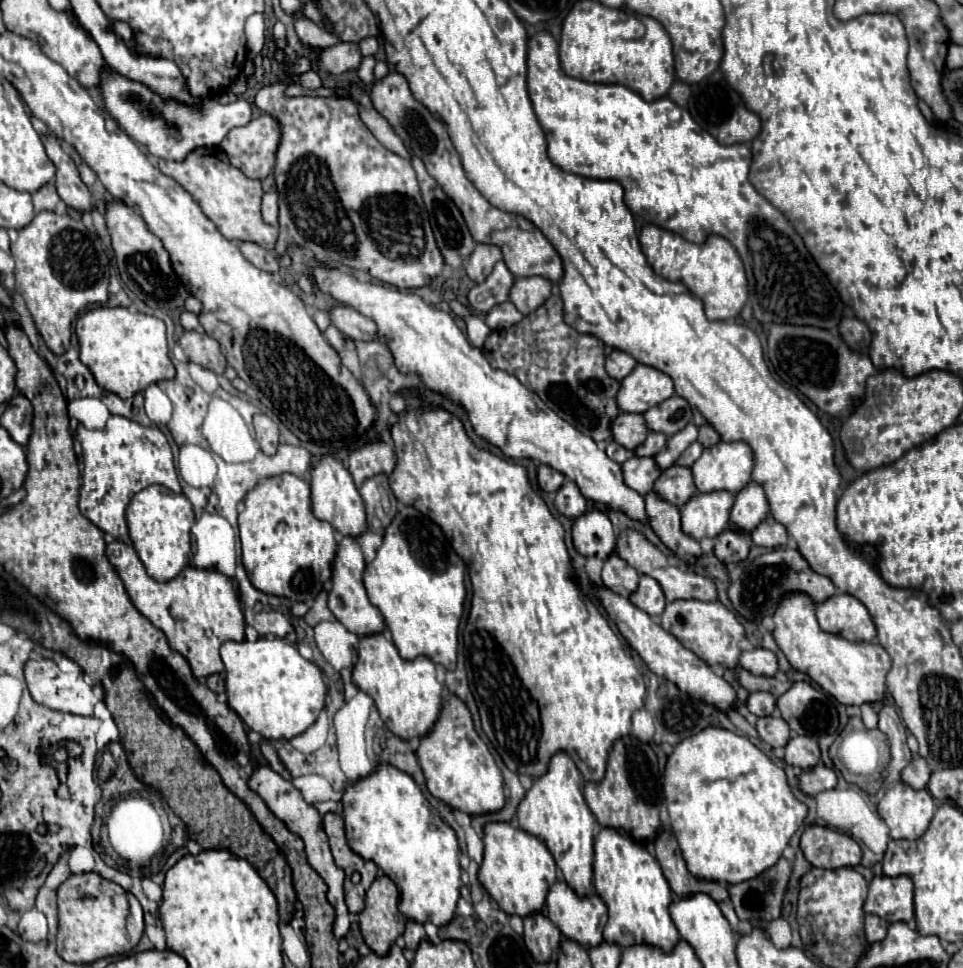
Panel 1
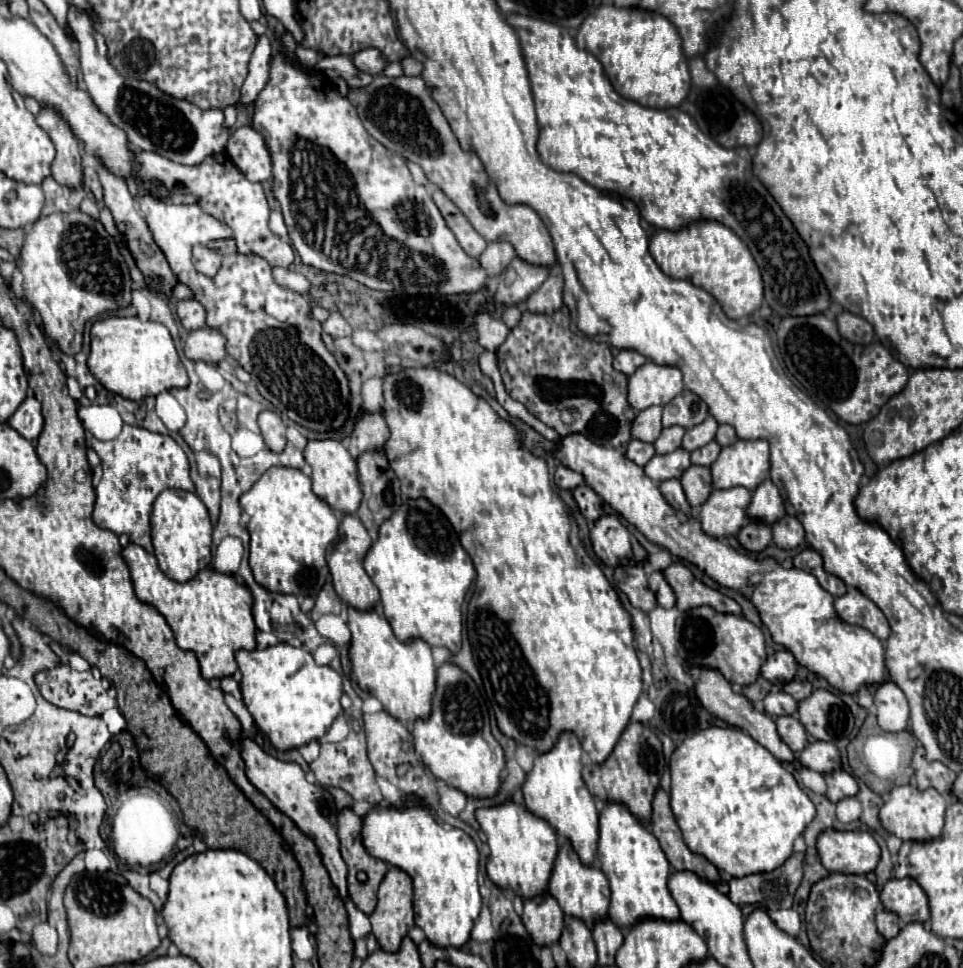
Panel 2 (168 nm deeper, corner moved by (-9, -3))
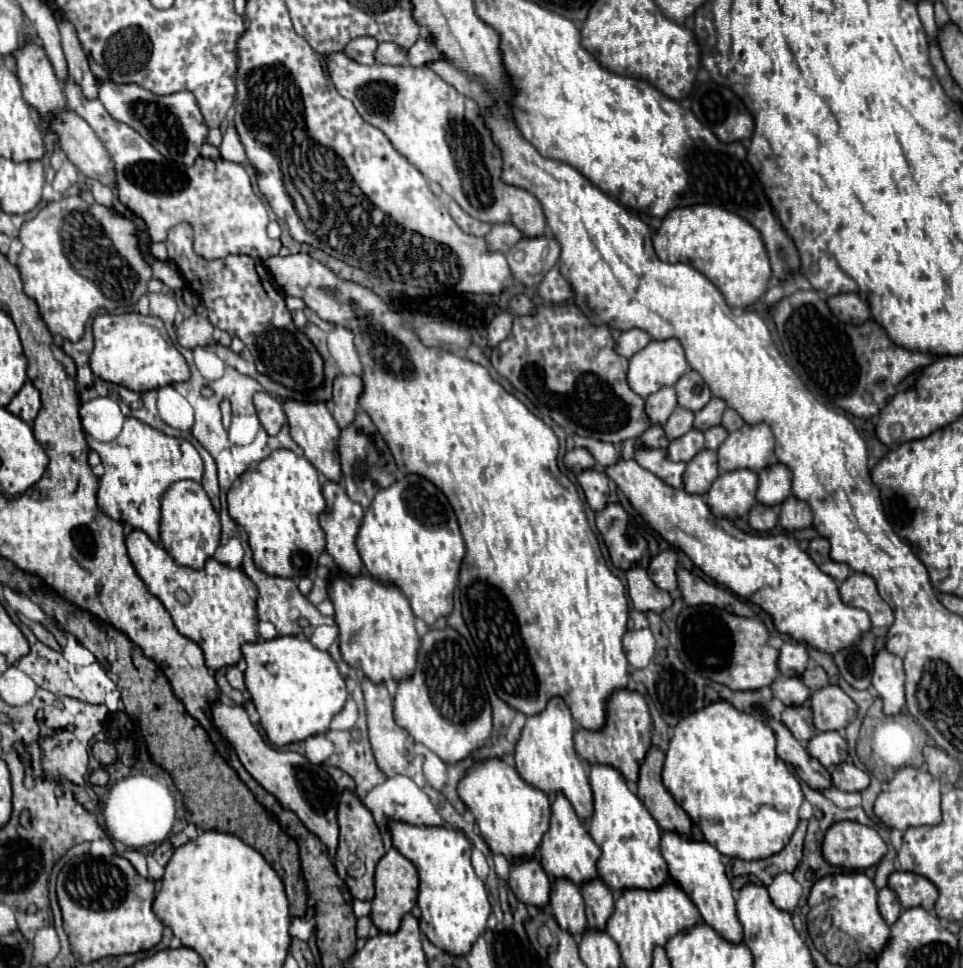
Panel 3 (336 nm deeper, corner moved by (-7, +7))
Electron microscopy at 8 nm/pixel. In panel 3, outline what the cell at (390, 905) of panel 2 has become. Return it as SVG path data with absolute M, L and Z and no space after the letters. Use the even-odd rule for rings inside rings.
M391 848L377 864L375 868L375 898L371 900L371 920L373 924L381 930L381 932L389 932L393 934L399 924L401 918L413 910L413 906L417 904L417 888L419 888L419 876L417 870L413 868L413 864L395 848ZM415 880L415 884L413 884Z

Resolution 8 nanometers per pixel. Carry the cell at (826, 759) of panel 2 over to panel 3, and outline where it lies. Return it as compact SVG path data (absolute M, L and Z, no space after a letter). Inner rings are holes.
M819 732L809 740L807 750L825 768L829 768L841 762L841 744L843 744L843 736L839 732Z

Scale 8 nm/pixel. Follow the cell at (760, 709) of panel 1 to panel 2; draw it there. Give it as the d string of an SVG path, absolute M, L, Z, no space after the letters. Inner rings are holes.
M785 692L767 694L763 704L765 704L765 712L769 716L793 716L797 712L797 702Z

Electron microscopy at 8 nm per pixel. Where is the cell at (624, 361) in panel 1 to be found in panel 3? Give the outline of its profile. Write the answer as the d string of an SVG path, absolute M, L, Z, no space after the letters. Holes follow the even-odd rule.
M631 328L631 330L621 332L615 350L619 352L619 356L631 358L635 352L639 352L641 348L645 348L649 342L651 342L651 336L647 332L639 330L639 328Z

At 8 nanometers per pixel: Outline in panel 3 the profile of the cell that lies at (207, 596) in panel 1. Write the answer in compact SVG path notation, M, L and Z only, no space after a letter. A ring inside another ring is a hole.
M133 530L127 536L127 550L129 550L129 558L137 570L137 574L143 578L143 582L147 584L149 592L155 594L163 606L167 608L167 612L171 614L175 628L189 640L197 642L205 654L205 662L209 668L219 670L219 668L227 668L227 666L235 666L241 658L241 646L245 642L257 642L259 634L257 634L257 610L255 610L255 602L257 602L257 588L251 582L251 578L243 572L243 570L235 570L229 568L213 558L207 560L203 570L193 570L189 566L179 566L169 552L155 544L143 530Z

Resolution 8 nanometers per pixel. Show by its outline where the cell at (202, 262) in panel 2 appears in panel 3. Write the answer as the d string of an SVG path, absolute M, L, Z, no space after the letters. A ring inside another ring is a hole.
M67 80L63 84L63 88L67 94L69 108L87 120L87 124L95 130L95 134L99 136L99 140L103 142L103 146L107 148L107 152L113 160L117 198L131 212L135 212L139 218L145 220L153 242L165 242L169 228L173 228L181 222L187 222L193 226L193 232L195 232L195 252L203 258L213 260L213 258L223 258L227 254L247 254L259 262L265 262L267 258L279 254L281 242L271 240L267 236L267 224L269 224L267 210L261 204L261 200L255 196L249 174L245 172L245 168L241 164L227 162L227 160L213 162L213 160L207 160L201 156L197 158L197 162L193 166L179 166L175 162L169 162L143 136L139 136L139 132L135 132L127 124L111 118L111 114L105 110L105 106L99 100L87 100L83 96L79 84L75 84L73 80Z

